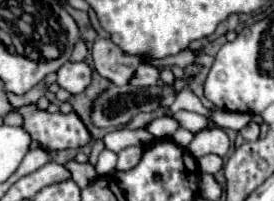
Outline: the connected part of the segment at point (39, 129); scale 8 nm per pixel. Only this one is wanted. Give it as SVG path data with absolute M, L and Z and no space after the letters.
M35 105L19 109L25 115L27 133L45 149L77 149L91 141L91 135L77 113L47 113L37 111Z

